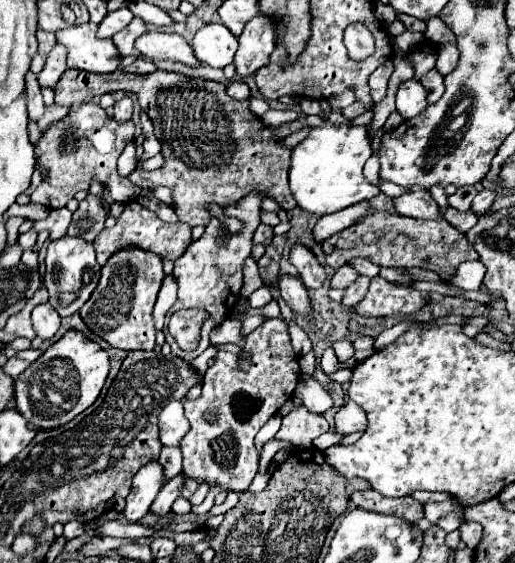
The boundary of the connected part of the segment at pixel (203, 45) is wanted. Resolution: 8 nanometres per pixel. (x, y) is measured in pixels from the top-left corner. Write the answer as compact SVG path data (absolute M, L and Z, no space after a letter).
M209 23L201 27L193 39L193 51L195 57L209 65L223 69L225 65L233 63L235 51L237 51L237 37L221 23Z

